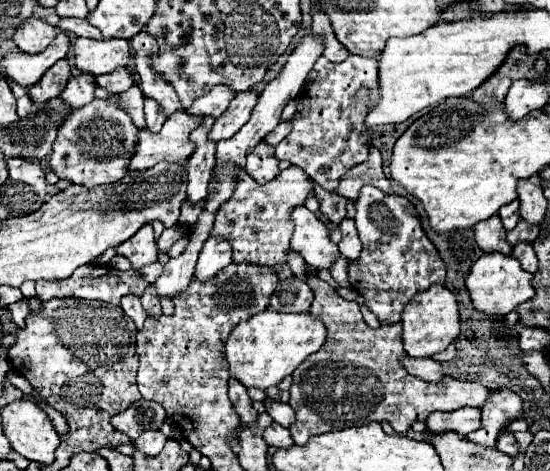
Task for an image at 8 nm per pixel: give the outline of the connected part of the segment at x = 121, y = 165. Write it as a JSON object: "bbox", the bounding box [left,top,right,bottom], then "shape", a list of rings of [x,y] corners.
{"bbox":[50,97,136,187],"shape":[[[114,97],[106,101],[94,99],[92,103],[76,109],[58,129],[50,155],[50,167],[60,179],[86,187],[120,181],[128,173],[128,159],[134,151],[136,131],[136,125],[130,121],[126,111],[120,109]]]}

